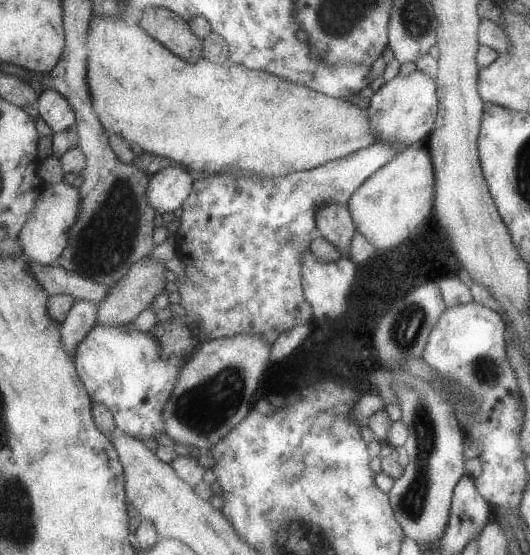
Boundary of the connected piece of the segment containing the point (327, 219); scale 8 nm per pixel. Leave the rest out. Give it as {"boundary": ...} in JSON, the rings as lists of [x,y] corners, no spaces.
{"boundary":[[[329,202],[320,207],[317,217],[318,227],[326,239],[339,247],[343,255],[349,256],[353,240],[360,231],[350,204]]]}

